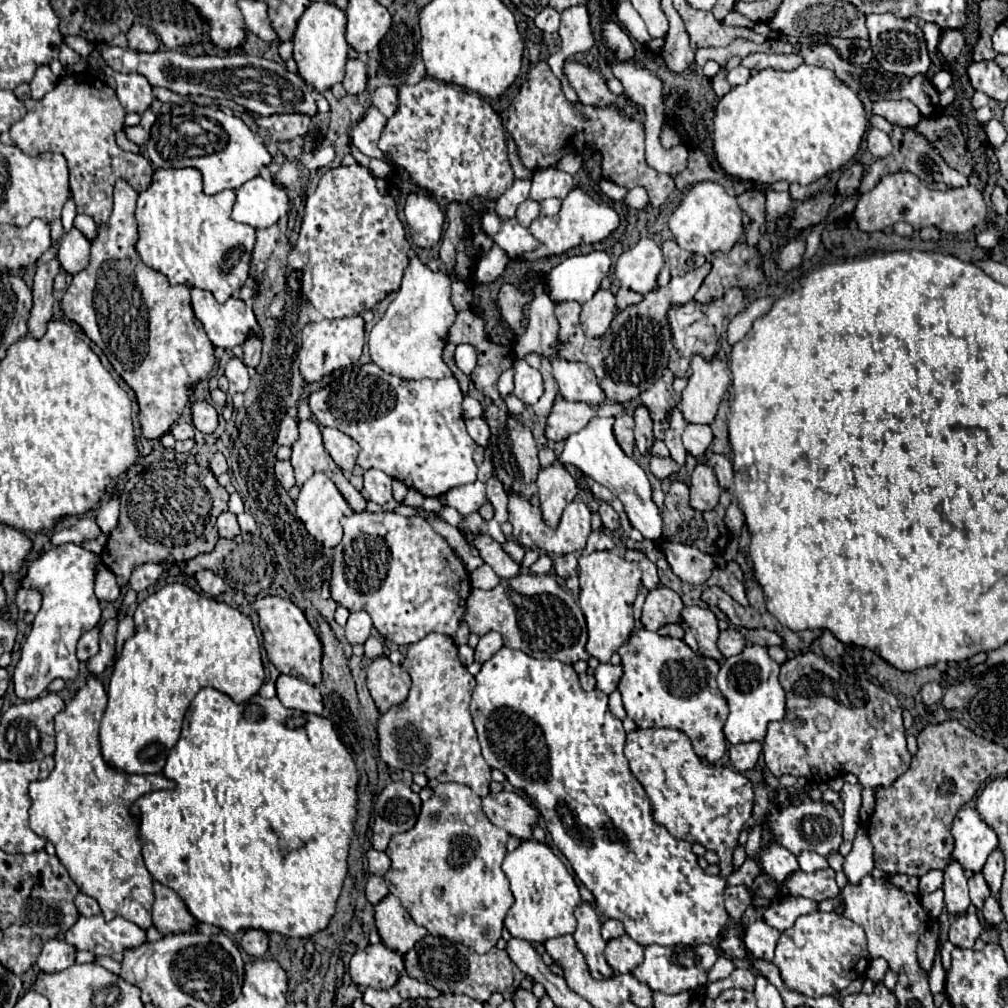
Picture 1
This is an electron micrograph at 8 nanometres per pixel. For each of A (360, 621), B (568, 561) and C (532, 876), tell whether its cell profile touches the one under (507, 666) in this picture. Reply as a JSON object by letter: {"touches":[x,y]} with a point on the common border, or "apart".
{"A":"apart","B":"apart","C":{"touches":[570,870]}}

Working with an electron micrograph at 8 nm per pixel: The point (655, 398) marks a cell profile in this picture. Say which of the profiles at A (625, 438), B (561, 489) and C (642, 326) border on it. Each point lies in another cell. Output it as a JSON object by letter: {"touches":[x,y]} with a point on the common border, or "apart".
{"A":"apart","B":"apart","C":{"touches":[653,384]}}

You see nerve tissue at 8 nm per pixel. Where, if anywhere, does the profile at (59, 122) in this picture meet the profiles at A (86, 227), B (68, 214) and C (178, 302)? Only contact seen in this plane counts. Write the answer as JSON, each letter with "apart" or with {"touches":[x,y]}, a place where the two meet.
{"A":{"touches":[89,216]},"B":{"touches":[75,203]},"C":{"touches":[112,197]}}

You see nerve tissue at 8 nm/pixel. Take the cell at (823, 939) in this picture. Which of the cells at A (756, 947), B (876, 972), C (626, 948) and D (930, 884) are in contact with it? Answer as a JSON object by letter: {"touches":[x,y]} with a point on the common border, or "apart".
{"A":{"touches":[775,945]},"B":{"touches":[867,968]},"C":"apart","D":"apart"}

